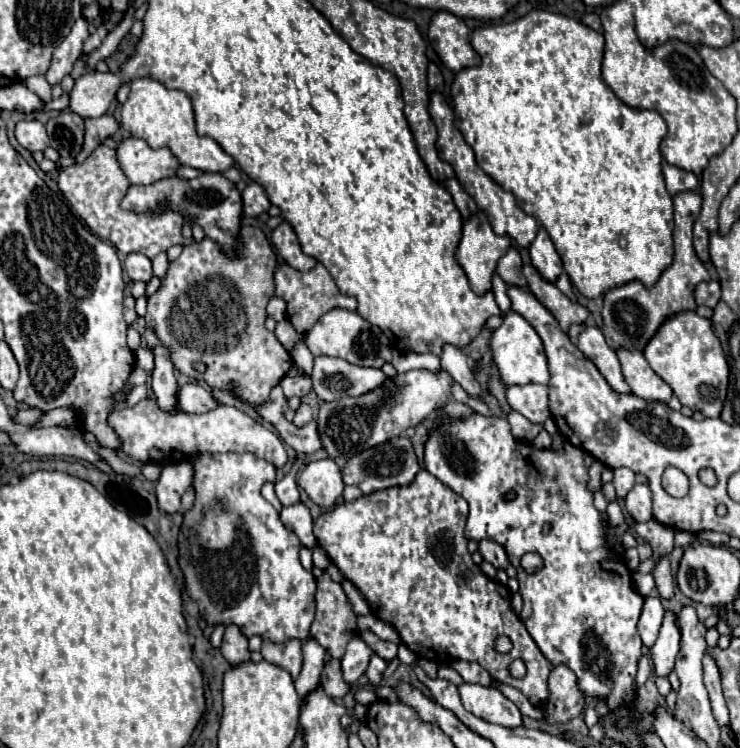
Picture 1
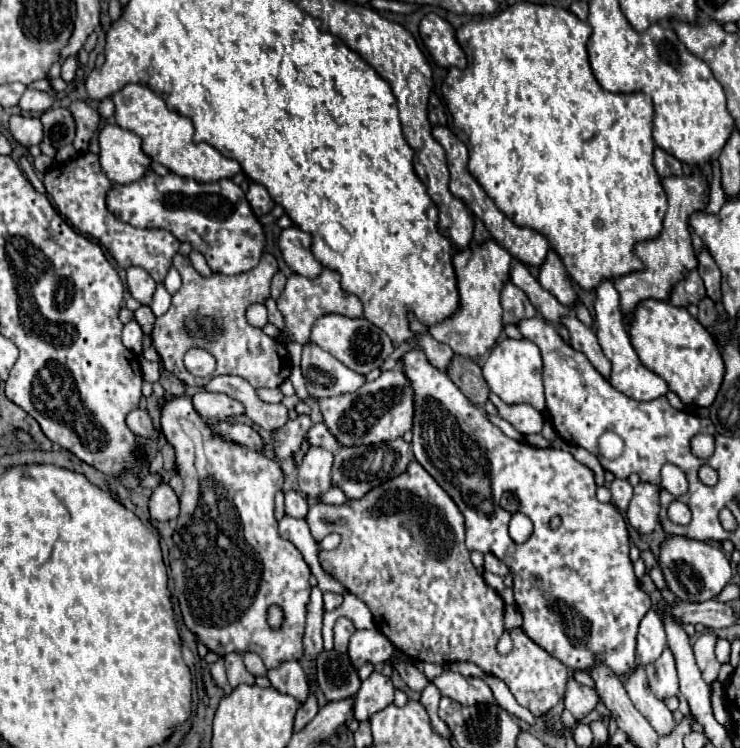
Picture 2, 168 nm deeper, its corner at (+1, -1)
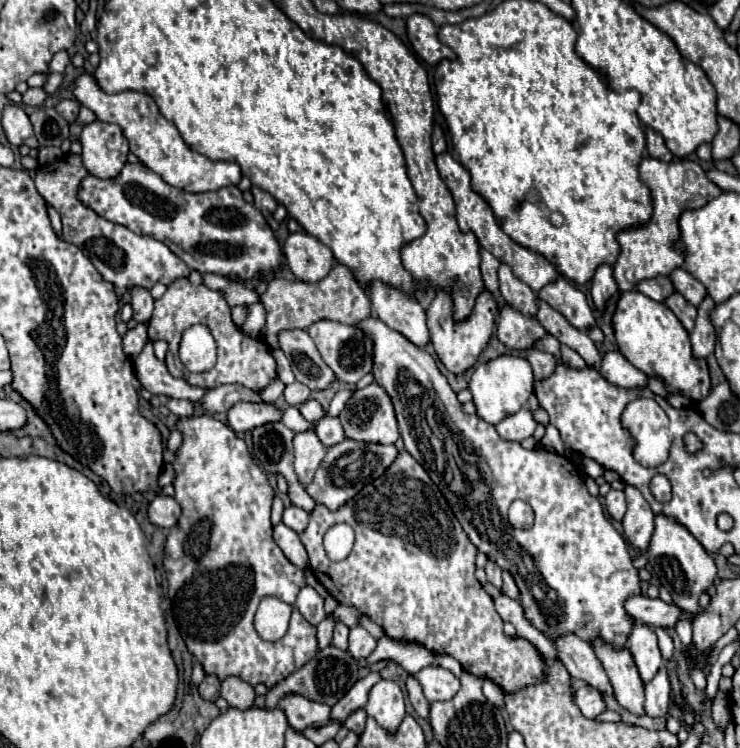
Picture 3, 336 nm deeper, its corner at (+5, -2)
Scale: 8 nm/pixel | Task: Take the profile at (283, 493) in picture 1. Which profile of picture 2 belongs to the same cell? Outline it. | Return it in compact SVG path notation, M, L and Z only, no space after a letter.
M288 491L284 493L286 497L286 515L290 517L306 517L308 513L308 503L306 503L306 497L298 491Z

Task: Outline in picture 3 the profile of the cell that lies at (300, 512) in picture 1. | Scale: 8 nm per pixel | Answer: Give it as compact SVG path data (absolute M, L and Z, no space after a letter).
M278 524L274 526L274 542L280 546L280 550L284 552L284 556L298 568L308 568L308 556L306 556L306 550L300 542L300 536L288 528L286 524Z

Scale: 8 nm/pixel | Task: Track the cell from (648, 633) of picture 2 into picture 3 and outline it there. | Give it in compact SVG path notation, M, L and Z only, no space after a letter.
M636 624L628 636L628 650L634 656L640 678L648 684L656 672L662 668L662 656L658 648L656 634L646 624Z

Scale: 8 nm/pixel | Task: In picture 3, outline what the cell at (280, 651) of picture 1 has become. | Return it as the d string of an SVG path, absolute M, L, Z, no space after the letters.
M296 694L284 696L280 700L280 708L284 710L290 726L296 728L296 730L304 730L308 726L320 728L320 726L336 722L330 716L330 710L332 710L330 706L318 704L318 702L310 702L304 696L296 696Z

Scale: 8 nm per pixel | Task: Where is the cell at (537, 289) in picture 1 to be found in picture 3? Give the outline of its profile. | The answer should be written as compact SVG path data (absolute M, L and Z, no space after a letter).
M500 264L498 280L500 280L500 292L502 292L504 300L512 308L522 312L524 316L534 316L534 312L536 312L536 294L526 284L522 284L522 280L518 280L512 274L508 264Z

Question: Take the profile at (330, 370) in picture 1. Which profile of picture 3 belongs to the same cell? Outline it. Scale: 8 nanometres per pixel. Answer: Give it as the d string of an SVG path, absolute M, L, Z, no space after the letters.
M284 330L278 334L278 346L292 364L298 382L310 390L326 390L334 380L334 372L320 358L314 340L306 330Z

